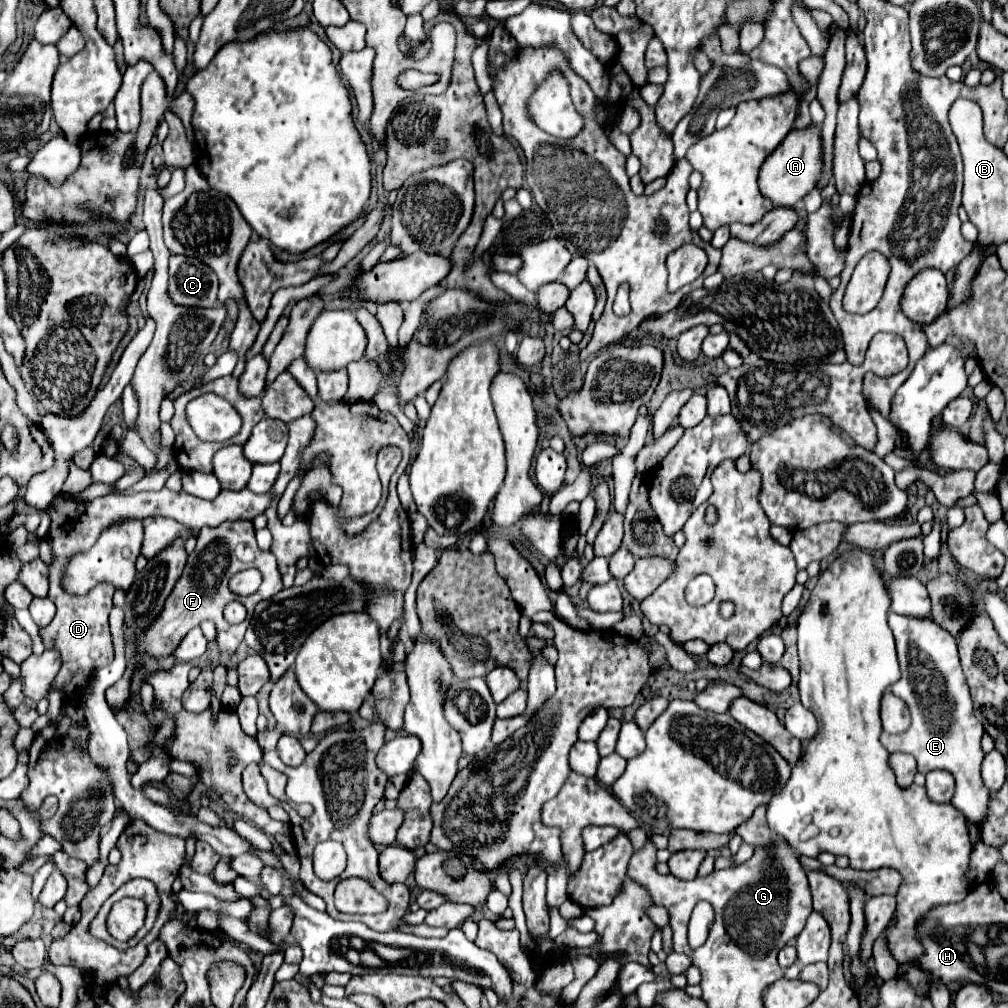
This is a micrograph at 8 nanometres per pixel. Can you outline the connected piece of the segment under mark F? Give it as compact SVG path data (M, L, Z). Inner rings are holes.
M226 520L216 528L204 528L198 534L198 544L192 554L188 554L186 568L182 576L178 578L172 594L166 598L160 614L156 620L150 622L148 628L138 630L134 636L134 648L140 658L162 658L172 656L176 646L182 642L182 638L196 626L200 626L204 620L210 620L218 628L218 648L224 660L230 658L230 654L238 648L238 644L244 640L244 632L250 624L246 618L242 624L232 626L224 620L222 610L230 600L240 600L248 608L248 616L254 614L254 606L266 598L272 598L282 590L282 580L278 572L278 564L272 552L260 552L256 538L254 538L254 526L248 520ZM246 568L258 568L262 572L262 584L260 588L250 596L236 596L228 588L230 578Z

